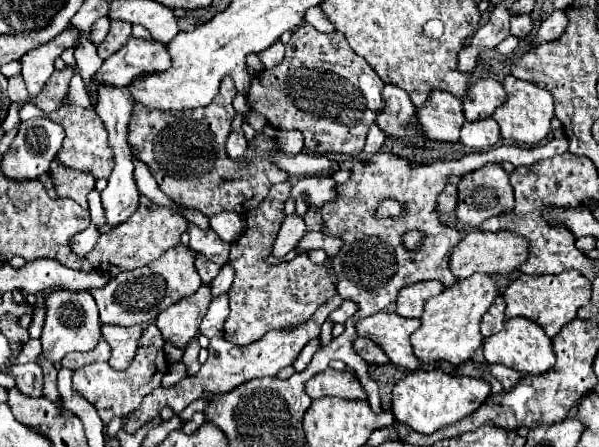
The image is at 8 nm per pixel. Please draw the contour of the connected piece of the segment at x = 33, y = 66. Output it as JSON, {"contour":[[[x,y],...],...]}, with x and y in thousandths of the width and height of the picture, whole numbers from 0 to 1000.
{"contour":[[[112,63],[98,81],[92,81],[85,94],[38,121],[35,170],[45,183],[48,210],[62,210],[72,197],[78,174],[88,166],[92,130],[102,125],[109,107],[125,107],[125,98],[129,94],[122,94],[122,67]]]}

